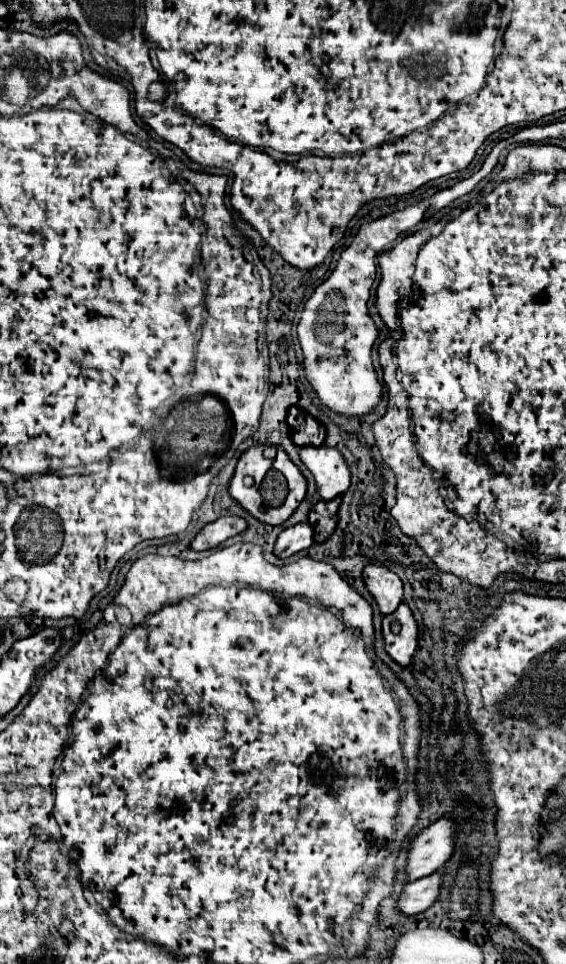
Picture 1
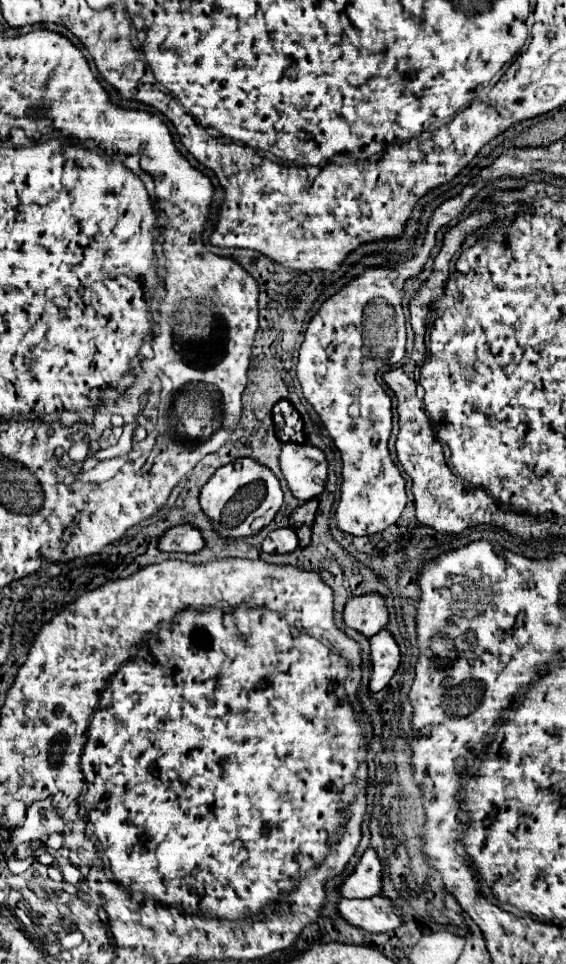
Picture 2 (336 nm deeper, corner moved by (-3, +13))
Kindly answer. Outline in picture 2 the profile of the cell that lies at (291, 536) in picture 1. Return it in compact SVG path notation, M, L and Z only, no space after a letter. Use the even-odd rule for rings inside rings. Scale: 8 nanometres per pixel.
M280 528L280 530L272 532L262 544L262 550L266 554L290 554L296 548L298 548L298 540L290 528Z

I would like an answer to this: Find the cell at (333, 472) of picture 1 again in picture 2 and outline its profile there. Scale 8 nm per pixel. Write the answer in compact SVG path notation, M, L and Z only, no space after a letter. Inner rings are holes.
M284 444L280 470L296 500L308 502L324 492L328 462L322 450L310 444Z

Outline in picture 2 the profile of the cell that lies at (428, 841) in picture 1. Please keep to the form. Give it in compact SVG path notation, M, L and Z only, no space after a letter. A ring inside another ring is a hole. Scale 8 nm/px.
M366 850L350 876L342 882L338 888L342 898L372 898L380 894L382 882L380 882L380 870L382 860L376 856L374 850Z

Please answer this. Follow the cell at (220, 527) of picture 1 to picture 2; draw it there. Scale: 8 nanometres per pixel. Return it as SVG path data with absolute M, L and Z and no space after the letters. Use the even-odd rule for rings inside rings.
M174 526L166 530L158 540L158 550L162 552L184 552L194 554L204 548L204 540L196 528L188 526Z

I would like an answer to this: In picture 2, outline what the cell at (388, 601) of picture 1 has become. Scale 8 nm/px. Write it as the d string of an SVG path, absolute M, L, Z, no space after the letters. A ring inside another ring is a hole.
M364 594L348 600L344 608L344 624L356 632L372 638L388 624L388 608L378 594Z

